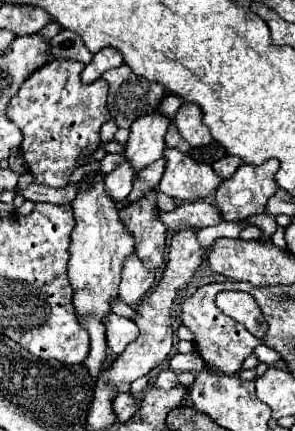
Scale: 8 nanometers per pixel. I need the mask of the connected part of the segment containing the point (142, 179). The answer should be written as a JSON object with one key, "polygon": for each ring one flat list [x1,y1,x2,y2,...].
{"polygon":[[160,158,154,164,150,164,148,168,144,168,142,172,138,172,134,178,134,188,128,196,128,202,140,200,140,198,144,198,146,192,156,190,160,184,160,178,164,176,164,166,166,166,166,162,164,162,164,158]]}

